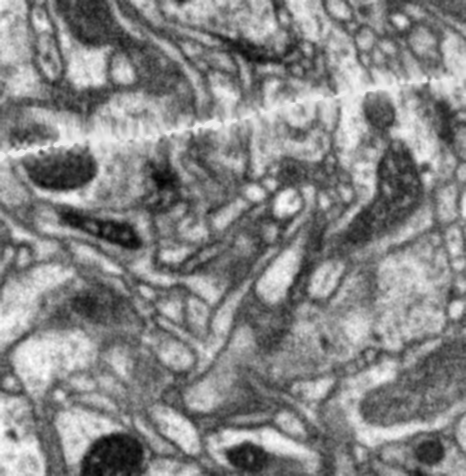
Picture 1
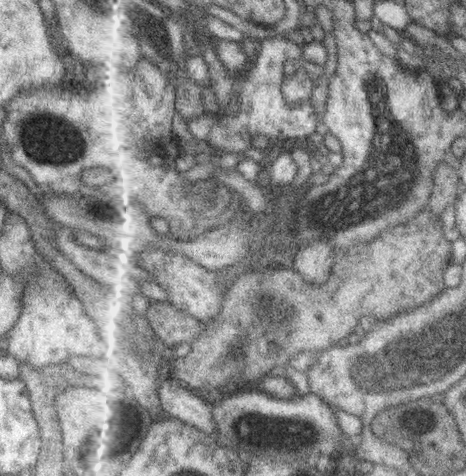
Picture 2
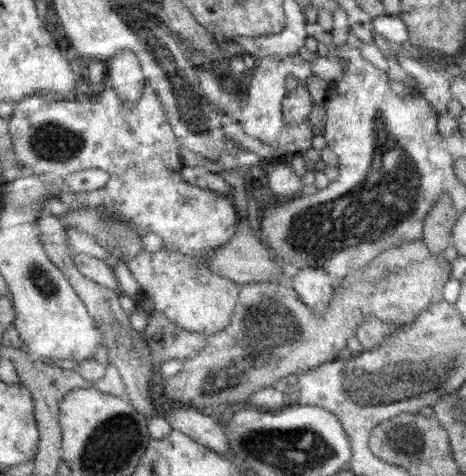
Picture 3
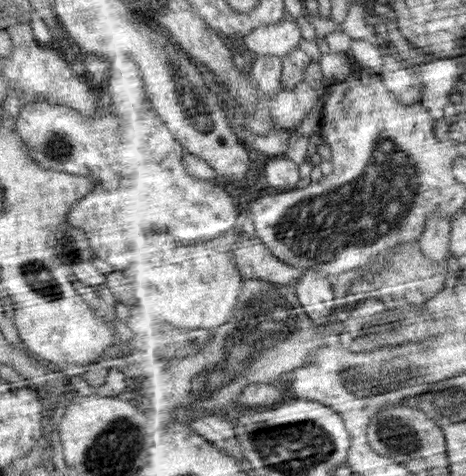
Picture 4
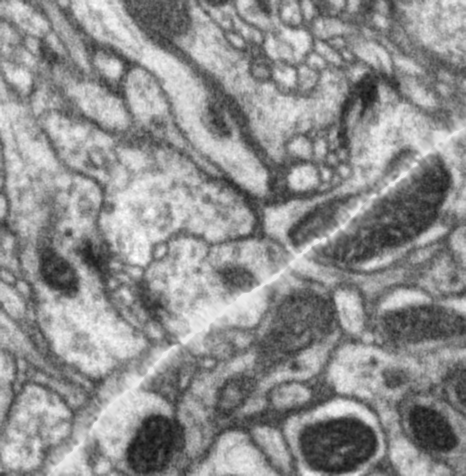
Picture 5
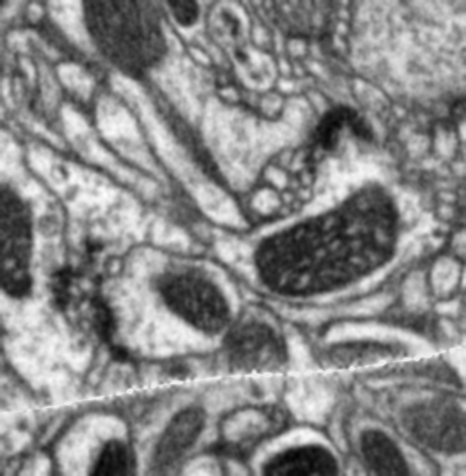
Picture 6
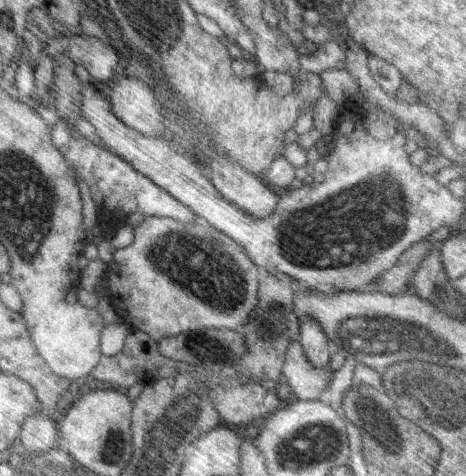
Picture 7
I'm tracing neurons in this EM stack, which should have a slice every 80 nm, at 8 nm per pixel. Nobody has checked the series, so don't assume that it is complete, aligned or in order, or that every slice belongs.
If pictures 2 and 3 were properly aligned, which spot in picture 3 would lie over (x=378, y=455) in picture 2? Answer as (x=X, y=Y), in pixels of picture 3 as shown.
(x=376, y=470)

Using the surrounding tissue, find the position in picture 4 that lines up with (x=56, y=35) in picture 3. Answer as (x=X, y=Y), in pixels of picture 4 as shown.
(x=57, y=40)

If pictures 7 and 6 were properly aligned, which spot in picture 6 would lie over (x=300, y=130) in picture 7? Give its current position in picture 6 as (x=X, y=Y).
(x=284, y=155)

